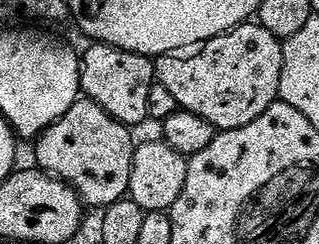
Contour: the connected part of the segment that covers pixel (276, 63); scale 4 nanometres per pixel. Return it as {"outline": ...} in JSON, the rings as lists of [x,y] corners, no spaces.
{"outline":[[[247,22],[238,28],[233,28],[231,32],[225,32],[222,36],[217,36],[215,40],[208,40],[201,45],[193,54],[185,60],[185,55],[171,54],[168,56],[159,56],[154,60],[154,75],[157,83],[164,86],[164,90],[172,93],[172,98],[176,98],[179,109],[183,112],[191,112],[200,118],[204,118],[215,130],[225,130],[228,128],[243,128],[252,122],[256,122],[256,118],[260,118],[264,114],[264,110],[268,110],[279,99],[278,91],[280,90],[280,74],[282,73],[282,45],[283,41],[277,40],[272,34],[268,34],[268,30],[264,30],[262,25],[257,22]]]}

